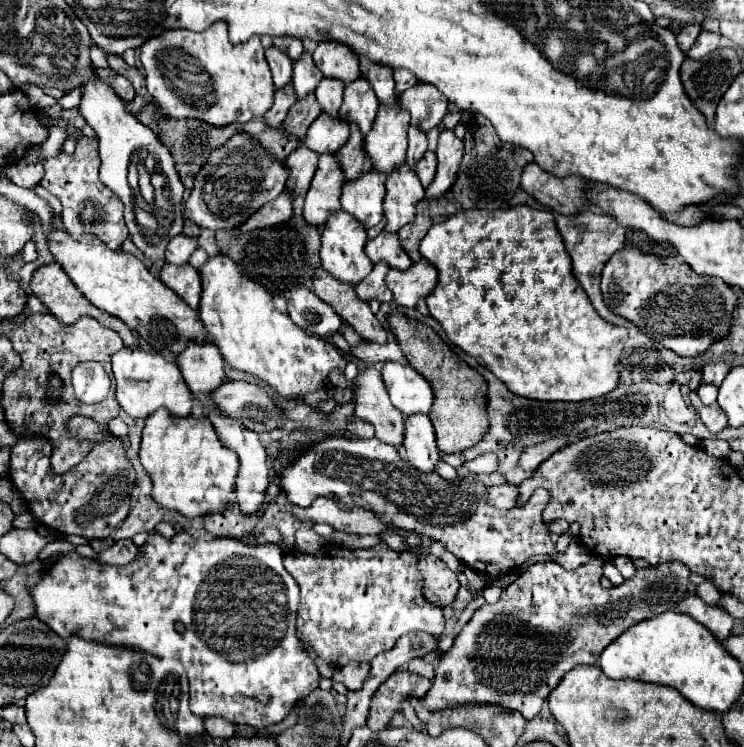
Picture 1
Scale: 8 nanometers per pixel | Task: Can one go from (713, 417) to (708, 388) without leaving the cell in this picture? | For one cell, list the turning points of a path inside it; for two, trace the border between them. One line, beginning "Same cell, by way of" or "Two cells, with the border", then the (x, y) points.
Two cells, with the border (697, 392), (698, 397), (700, 397), (700, 399), (706, 405), (711, 405), (712, 403), (717, 402)

